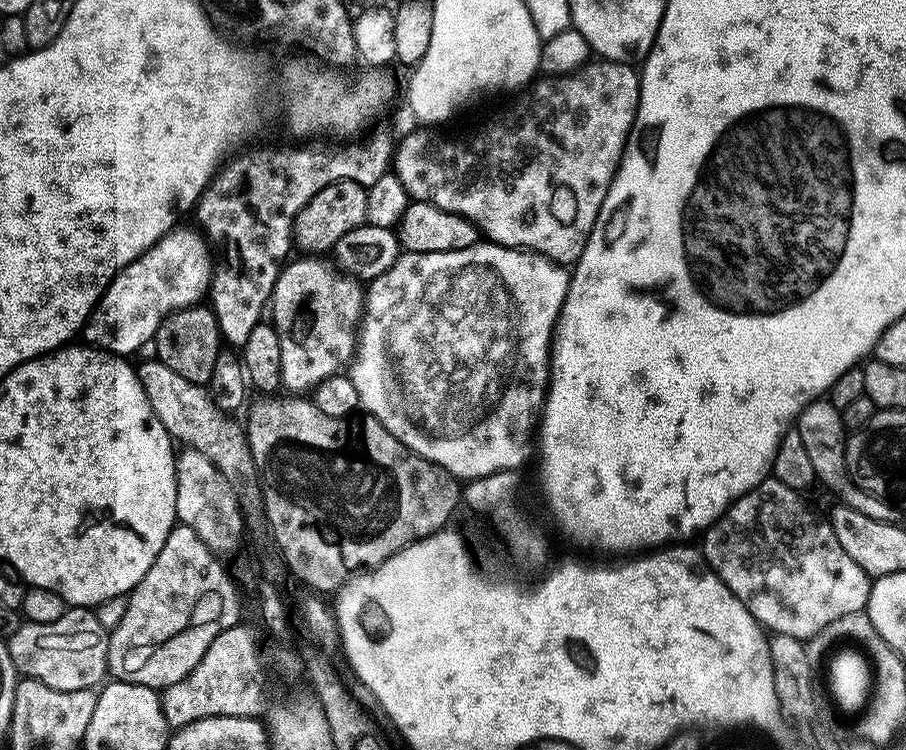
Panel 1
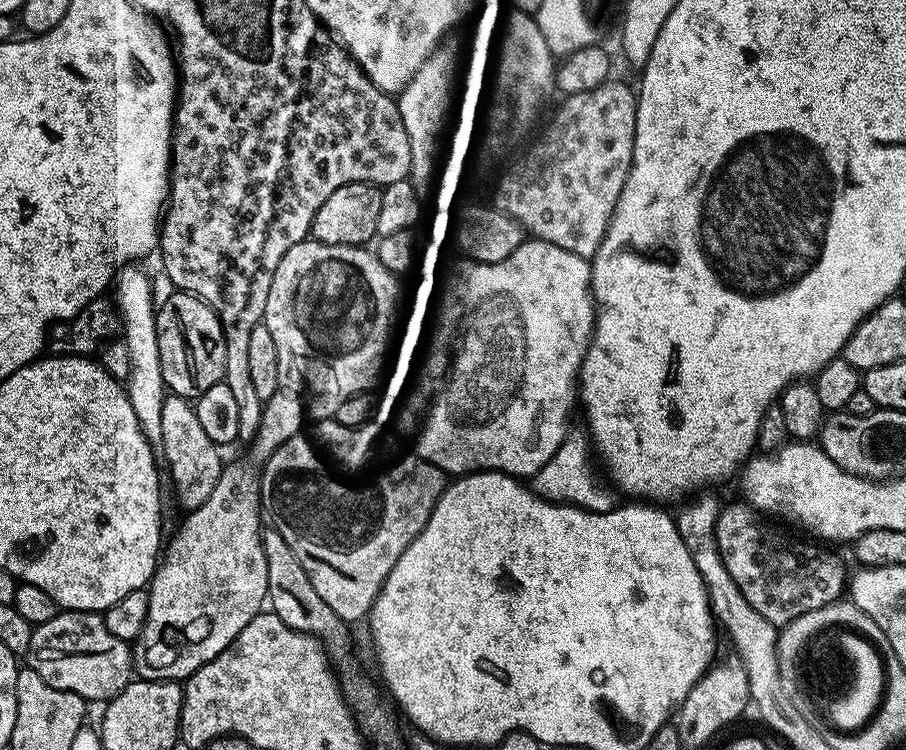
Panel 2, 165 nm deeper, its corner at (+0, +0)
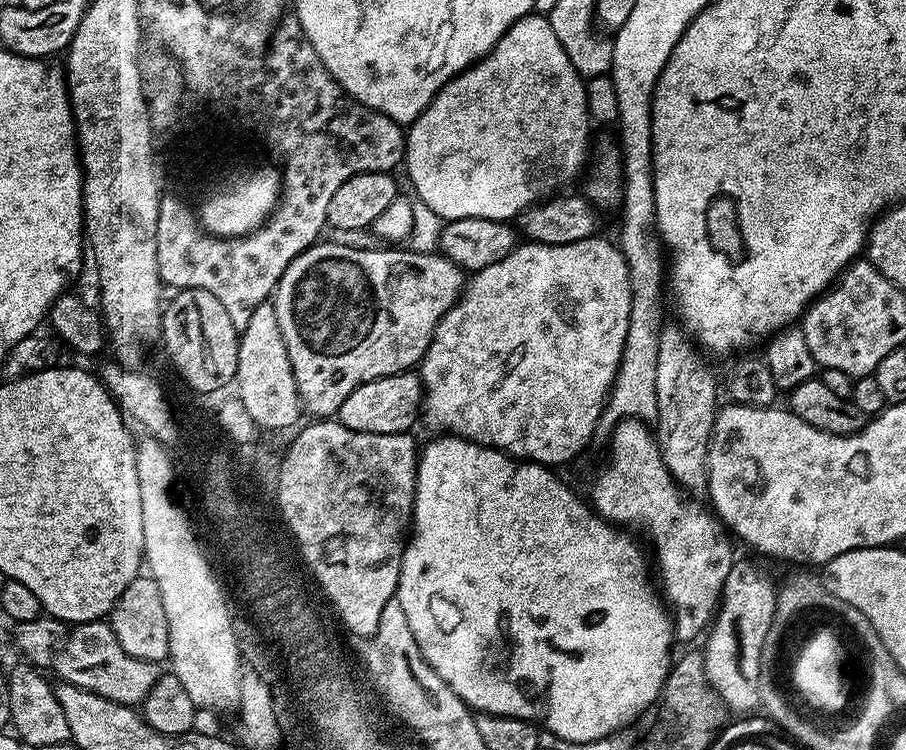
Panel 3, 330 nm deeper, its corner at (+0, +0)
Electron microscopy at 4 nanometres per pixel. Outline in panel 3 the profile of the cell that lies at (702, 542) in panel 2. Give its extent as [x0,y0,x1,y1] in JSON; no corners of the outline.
[654,325,718,493]

